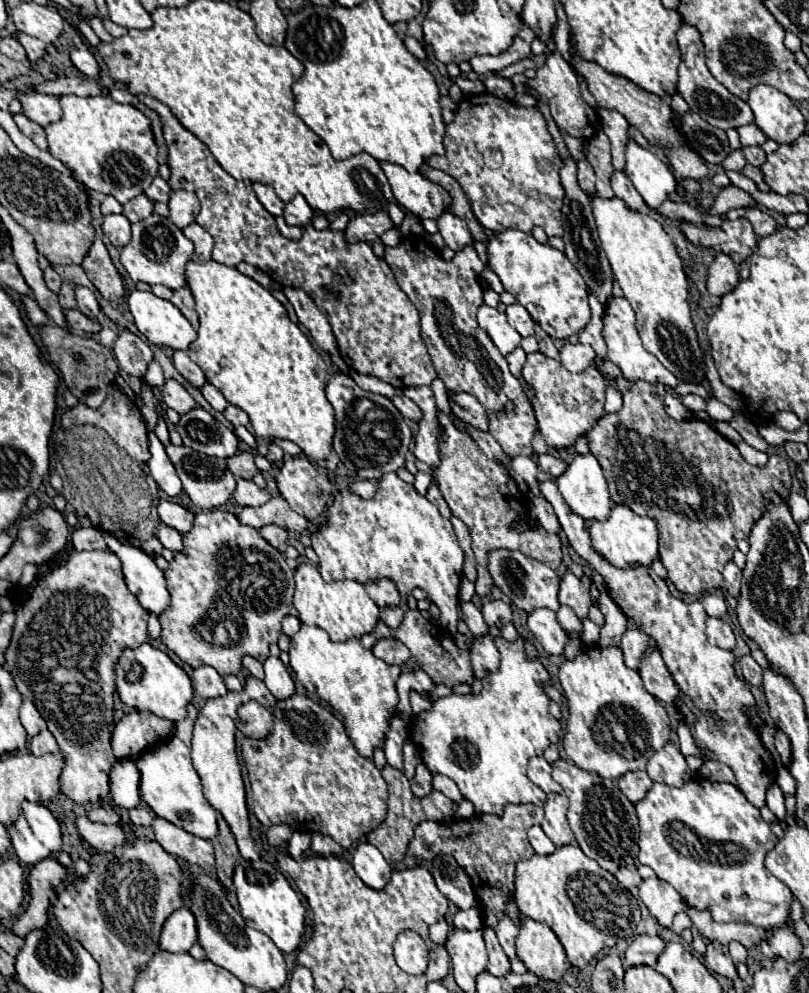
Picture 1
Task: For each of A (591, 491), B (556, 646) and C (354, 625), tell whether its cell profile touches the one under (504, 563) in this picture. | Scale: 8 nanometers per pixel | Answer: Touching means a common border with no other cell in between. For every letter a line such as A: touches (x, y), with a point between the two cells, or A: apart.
A: apart
B: touches (541, 608)
C: apart

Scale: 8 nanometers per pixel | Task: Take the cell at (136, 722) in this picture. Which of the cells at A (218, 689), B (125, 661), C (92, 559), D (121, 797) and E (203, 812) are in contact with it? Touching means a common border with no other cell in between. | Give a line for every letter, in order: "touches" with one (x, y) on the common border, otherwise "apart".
A: apart
B: touches (153, 714)
C: touches (110, 743)
D: touches (125, 759)
E: touches (155, 746)

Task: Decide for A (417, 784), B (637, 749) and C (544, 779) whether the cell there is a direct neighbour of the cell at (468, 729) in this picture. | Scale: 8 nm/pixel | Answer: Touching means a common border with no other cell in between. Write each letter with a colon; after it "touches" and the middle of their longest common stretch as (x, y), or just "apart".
A: touches (426, 766)
B: touches (564, 730)
C: touches (528, 776)

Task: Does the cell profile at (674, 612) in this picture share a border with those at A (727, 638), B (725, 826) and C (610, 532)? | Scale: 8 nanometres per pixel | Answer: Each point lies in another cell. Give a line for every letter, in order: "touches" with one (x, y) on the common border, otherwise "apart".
A: touches (713, 644)
B: touches (746, 797)
C: touches (604, 556)

